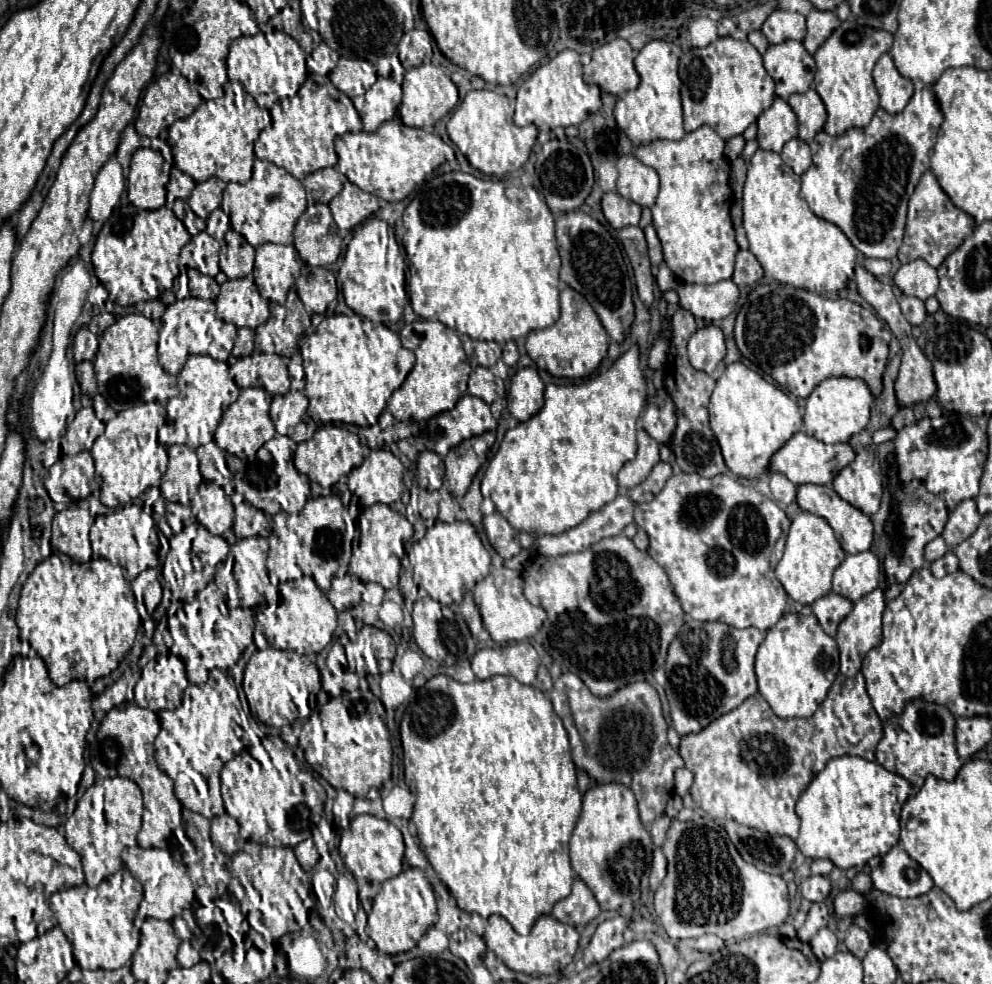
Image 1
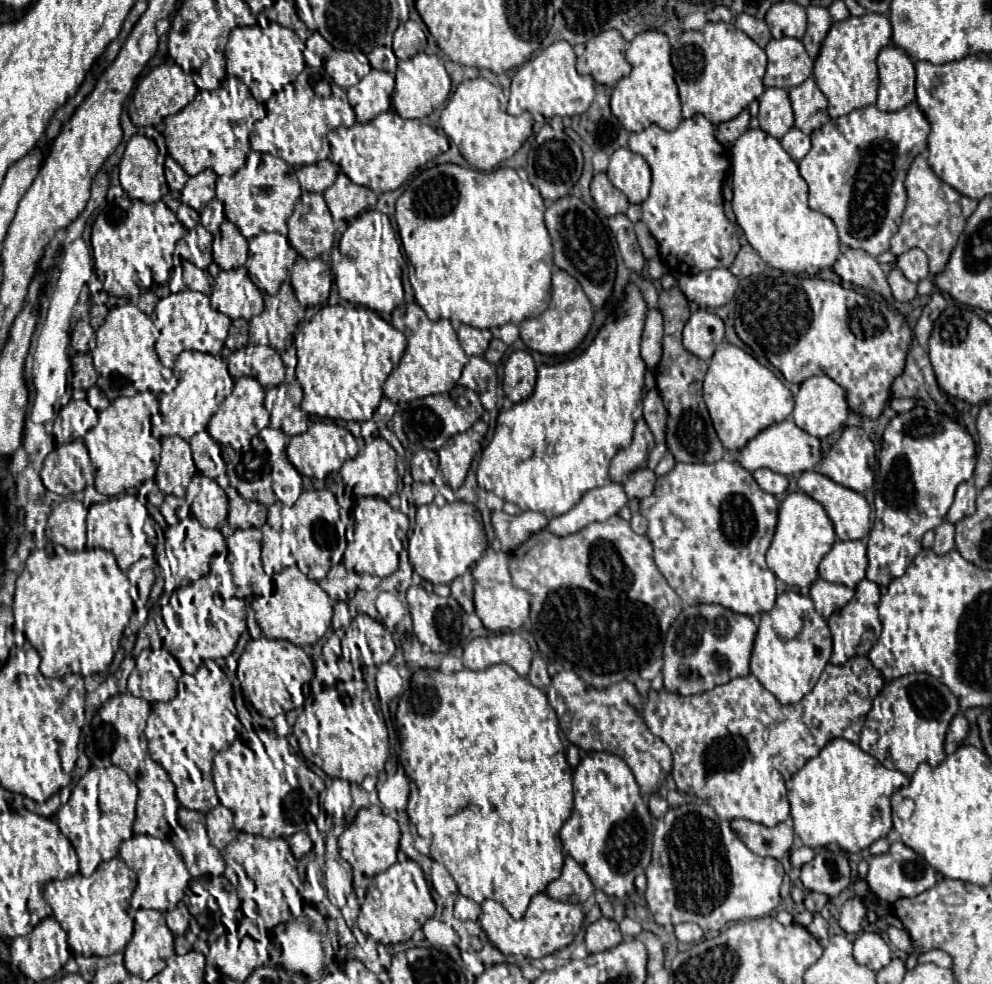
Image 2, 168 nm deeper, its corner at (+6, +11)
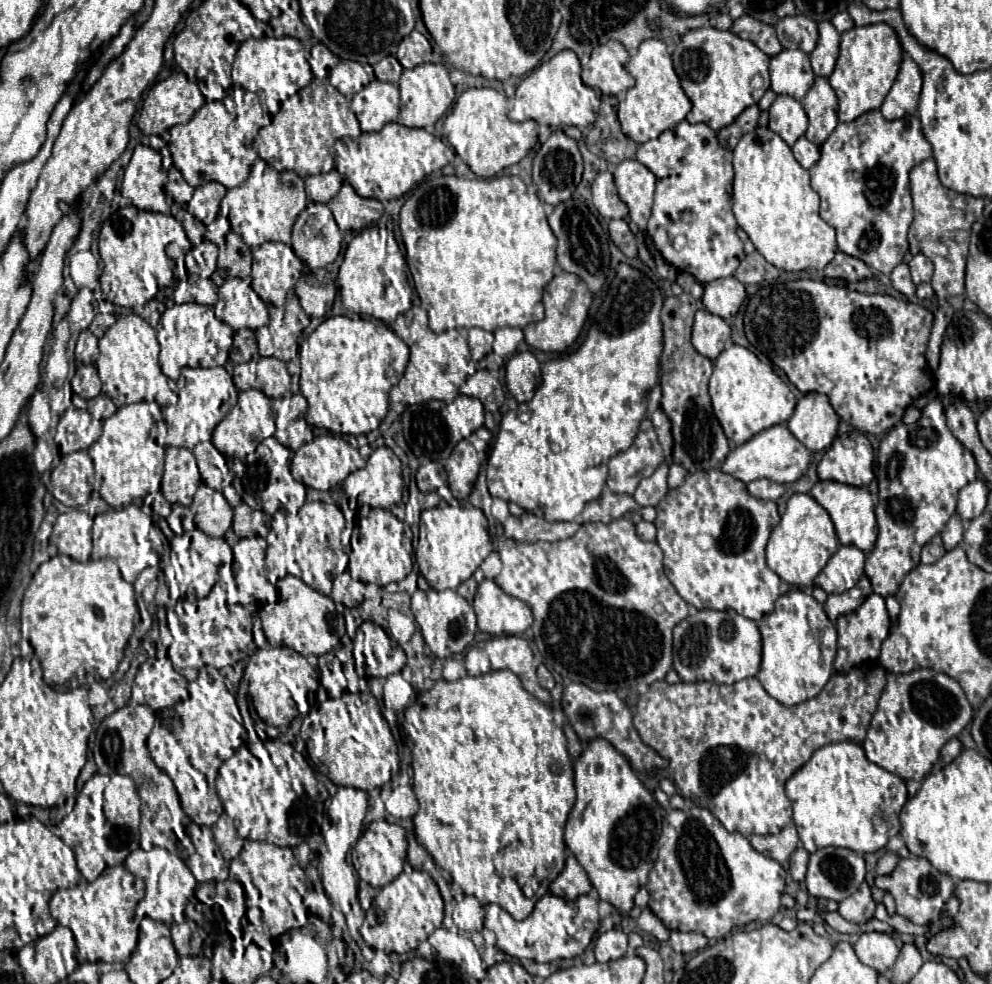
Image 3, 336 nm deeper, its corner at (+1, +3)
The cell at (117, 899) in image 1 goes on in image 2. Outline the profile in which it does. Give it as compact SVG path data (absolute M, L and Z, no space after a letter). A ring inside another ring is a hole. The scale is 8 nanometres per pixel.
M113 858L109 862L101 862L97 866L97 872L93 872L93 876L89 876L89 878L85 878L81 874L75 874L67 880L51 880L43 888L43 896L45 896L47 904L51 906L53 916L57 918L61 928L65 928L69 946L77 954L83 954L83 956L111 956L115 952L123 952L127 942L133 936L134 919L129 914L129 902L131 902L131 894L133 894L135 886L137 886L137 874L133 870L129 870L127 864L121 858Z

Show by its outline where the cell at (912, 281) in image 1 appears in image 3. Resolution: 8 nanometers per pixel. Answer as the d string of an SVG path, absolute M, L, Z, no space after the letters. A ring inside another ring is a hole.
M916 254L912 260L910 260L910 270L912 270L912 280L914 284L920 284L920 282L930 282L932 278L932 262L924 256L924 254Z

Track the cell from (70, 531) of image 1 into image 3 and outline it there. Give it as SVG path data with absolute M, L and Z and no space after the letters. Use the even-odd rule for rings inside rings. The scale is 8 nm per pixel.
M82 510L60 514L54 522L58 554L66 554L76 562L88 562L92 552L92 518Z

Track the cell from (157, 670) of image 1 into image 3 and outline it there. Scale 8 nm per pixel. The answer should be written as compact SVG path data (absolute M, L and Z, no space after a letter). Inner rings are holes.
M148 658L140 664L127 704L142 704L152 710L162 710L182 700L188 700L188 680L174 670L168 658Z

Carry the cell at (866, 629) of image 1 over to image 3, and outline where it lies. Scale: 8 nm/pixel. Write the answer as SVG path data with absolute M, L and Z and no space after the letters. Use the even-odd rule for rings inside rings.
M870 594L858 610L854 610L846 616L841 615L836 620L836 628L838 648L834 668L838 672L850 672L850 668L856 668L856 666L862 666L864 662L876 660L880 656L882 642L890 634L890 616L886 612L884 598L878 594Z

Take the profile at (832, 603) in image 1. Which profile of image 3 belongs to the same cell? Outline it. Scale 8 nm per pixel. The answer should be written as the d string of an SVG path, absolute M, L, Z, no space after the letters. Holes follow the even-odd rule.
M862 576L862 580L858 580L858 584L852 590L842 592L842 594L830 594L824 604L824 610L826 610L828 618L832 622L836 622L836 618L840 614L854 612L870 594L872 594L872 584L870 584L868 576Z

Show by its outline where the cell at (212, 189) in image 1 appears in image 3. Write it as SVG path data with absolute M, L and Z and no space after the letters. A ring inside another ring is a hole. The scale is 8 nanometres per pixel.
M208 182L204 186L198 186L194 190L192 200L188 202L188 212L208 226L218 216L220 200L224 198L224 194L226 194L226 188L218 182Z

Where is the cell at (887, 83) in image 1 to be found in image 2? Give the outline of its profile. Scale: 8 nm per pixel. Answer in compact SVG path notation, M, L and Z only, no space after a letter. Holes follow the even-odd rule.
M885 46L877 56L879 92L877 108L893 112L915 100L915 68L913 60L895 46Z

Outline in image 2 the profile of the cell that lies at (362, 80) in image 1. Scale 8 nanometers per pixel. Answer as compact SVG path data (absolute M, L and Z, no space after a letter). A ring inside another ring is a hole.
M335 49L325 62L327 74L341 88L355 86L371 69L367 56L362 52Z

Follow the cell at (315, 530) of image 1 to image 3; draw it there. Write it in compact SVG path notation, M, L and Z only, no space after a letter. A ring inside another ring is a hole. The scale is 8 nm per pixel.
M305 502L298 512L282 512L286 510L278 510L272 516L266 537L268 546L265 562L268 580L276 585L278 580L291 574L329 596L332 591L332 578L340 574L336 572L336 568L344 572L348 566L348 559L344 557L341 544L341 534L345 528L343 513L336 504L326 502Z

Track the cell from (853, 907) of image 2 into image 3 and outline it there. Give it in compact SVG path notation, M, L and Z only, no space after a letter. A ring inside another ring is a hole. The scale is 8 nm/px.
M862 882L860 888L858 888L852 896L848 896L846 900L840 902L838 912L840 912L840 916L842 916L844 920L862 924L862 922L866 922L866 920L872 918L874 908L876 908L876 902L874 902L874 898L872 898L870 886L868 886L868 882Z

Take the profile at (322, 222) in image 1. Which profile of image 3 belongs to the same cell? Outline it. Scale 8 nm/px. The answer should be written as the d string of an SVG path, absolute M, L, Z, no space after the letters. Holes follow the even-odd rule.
M310 202L292 228L296 256L312 268L324 268L334 262L342 248L342 234L326 204Z

